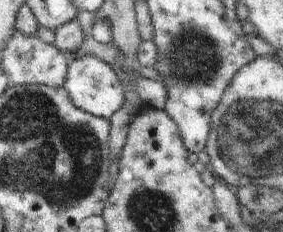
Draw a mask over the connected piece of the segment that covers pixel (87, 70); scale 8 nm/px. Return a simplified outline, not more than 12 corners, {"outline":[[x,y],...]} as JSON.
{"outline":[[87,55],[68,63],[73,105],[108,120],[125,103],[110,65]]}

